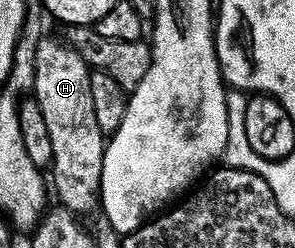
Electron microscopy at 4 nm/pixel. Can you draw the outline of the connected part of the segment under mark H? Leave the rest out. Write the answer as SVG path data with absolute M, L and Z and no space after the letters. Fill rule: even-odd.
M47 35L40 38L37 53L34 55L34 81L31 84L31 93L41 108L41 114L45 116L45 126L49 128L49 138L53 140L49 179L53 184L54 194L55 191L59 194L58 202L62 206L76 213L91 211L94 207L96 210L101 169L103 168L105 136L103 130L97 126L97 117L93 113L90 72L84 59L66 42L51 39Z

